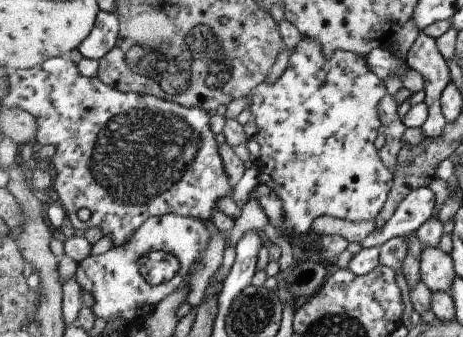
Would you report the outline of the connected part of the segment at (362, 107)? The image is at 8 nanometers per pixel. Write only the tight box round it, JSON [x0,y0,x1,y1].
[249,38,394,272]

